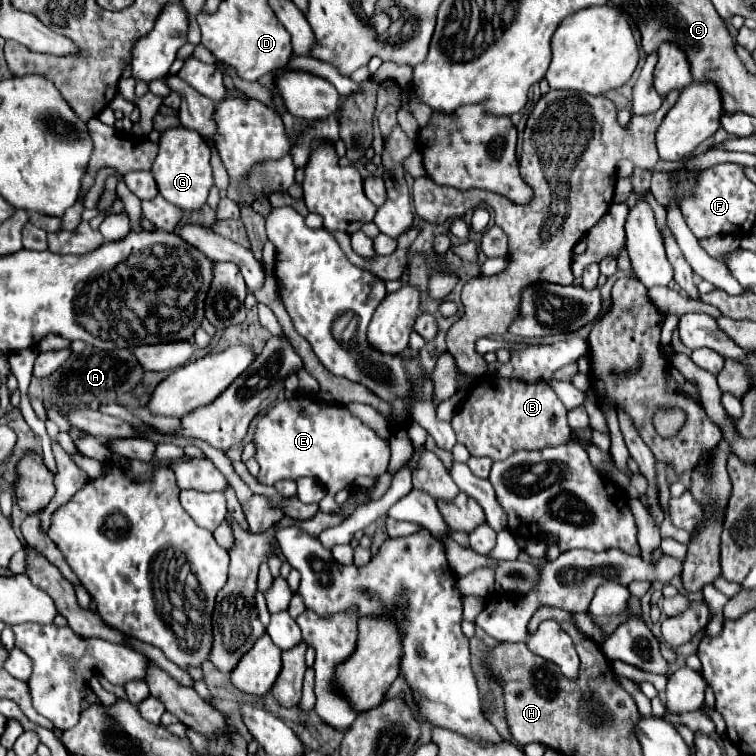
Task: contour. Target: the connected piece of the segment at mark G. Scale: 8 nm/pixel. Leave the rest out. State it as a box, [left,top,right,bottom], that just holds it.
[153,127,213,211]

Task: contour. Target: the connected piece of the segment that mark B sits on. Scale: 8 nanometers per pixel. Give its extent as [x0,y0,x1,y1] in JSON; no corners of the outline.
[451,379,571,461]

